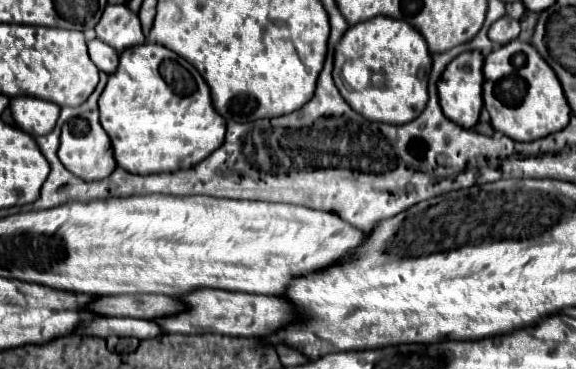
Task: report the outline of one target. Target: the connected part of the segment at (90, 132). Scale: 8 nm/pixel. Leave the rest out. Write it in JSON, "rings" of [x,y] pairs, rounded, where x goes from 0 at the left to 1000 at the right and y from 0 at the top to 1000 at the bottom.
{"rings":[[[170,301],[142,306],[142,312],[111,333],[108,366],[104,366],[101,425],[118,463],[125,463],[132,480],[139,480],[146,491],[181,485],[198,463],[198,453],[201,453],[198,409],[194,409],[194,393],[191,393],[184,355],[177,350],[177,339],[170,328]]]}

